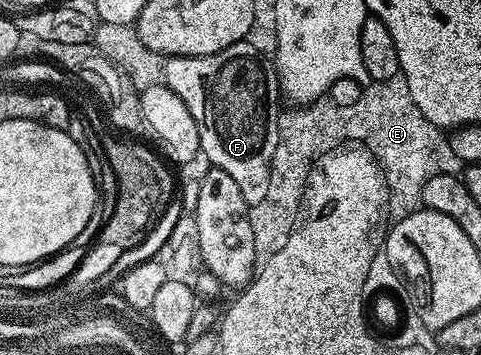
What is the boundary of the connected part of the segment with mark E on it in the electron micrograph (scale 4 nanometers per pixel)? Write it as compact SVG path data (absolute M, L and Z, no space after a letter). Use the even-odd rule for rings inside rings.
M398 76L370 87L362 93L355 106L336 106L328 100L318 100L300 108L289 108L293 110L282 109L278 113L279 144L273 146L275 156L271 164L269 196L249 208L251 232L258 255L279 252L285 234L292 226L298 195L305 193L305 185L309 183L311 168L319 156L331 152L331 148L340 146L342 142L361 142L377 157L387 184L392 185L392 213L402 218L413 213L418 190L431 180L431 176L457 174L462 169L459 156L451 152L446 131L431 124L431 120L419 112L415 100L411 100L405 78Z

